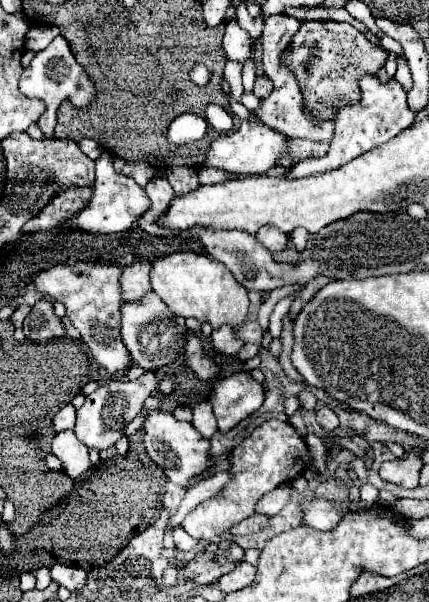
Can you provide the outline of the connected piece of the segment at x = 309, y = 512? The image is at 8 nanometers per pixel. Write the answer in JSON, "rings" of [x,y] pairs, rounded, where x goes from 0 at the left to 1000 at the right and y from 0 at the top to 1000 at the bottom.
{"rings":[[[732,826],[718,839],[704,839],[704,849],[709,849],[709,869],[718,875],[741,879],[741,882],[769,882],[788,872],[788,865],[816,846],[811,846],[811,839],[774,836],[751,826]]]}

